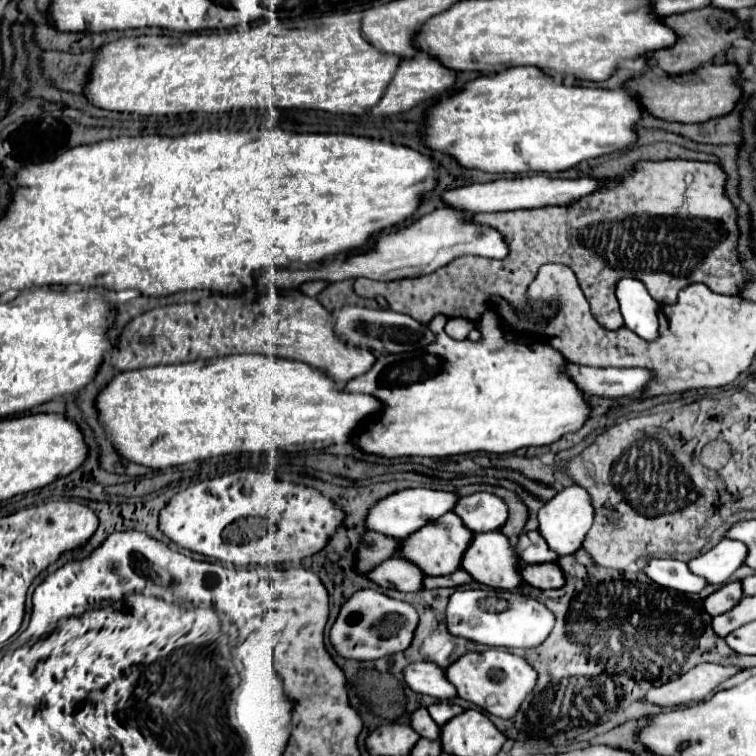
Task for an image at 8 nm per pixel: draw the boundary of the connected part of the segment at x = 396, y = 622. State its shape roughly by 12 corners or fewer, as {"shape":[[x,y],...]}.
{"shape":[[378,589],[342,605],[330,643],[344,659],[408,649],[418,613]]}

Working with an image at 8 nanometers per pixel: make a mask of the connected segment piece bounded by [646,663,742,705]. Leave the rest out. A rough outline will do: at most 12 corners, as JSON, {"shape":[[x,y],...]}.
{"shape":[[700,663],[686,675],[648,691],[656,705],[702,701],[742,671]]}

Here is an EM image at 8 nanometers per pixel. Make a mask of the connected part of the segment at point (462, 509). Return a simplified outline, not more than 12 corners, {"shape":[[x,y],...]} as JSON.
{"shape":[[490,493],[458,497],[456,513],[472,533],[498,531],[506,505]]}

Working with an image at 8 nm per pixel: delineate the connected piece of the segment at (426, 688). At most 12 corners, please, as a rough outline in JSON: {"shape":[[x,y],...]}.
{"shape":[[430,661],[406,665],[412,691],[442,701],[456,697],[444,669]]}

